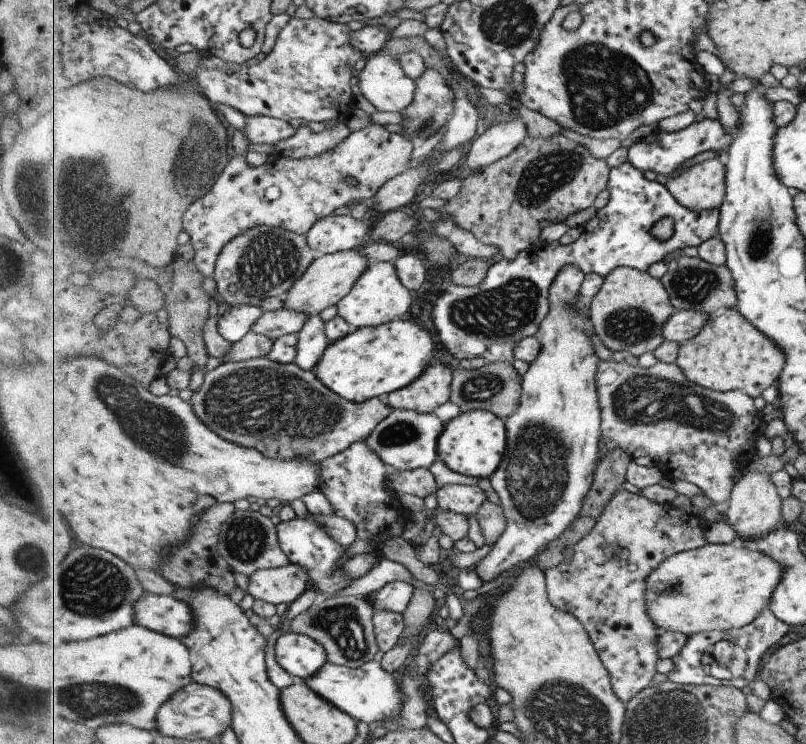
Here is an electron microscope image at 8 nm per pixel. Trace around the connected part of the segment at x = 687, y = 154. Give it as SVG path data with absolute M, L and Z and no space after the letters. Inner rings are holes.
M703 118L694 121L689 126L675 132L659 132L655 129L655 134L651 134L644 139L637 140L628 148L628 161L635 165L637 170L643 172L655 172L656 174L673 174L681 164L691 160L693 156L707 152L719 152L728 154L731 146L734 145L736 136L731 136L725 132L721 120Z

